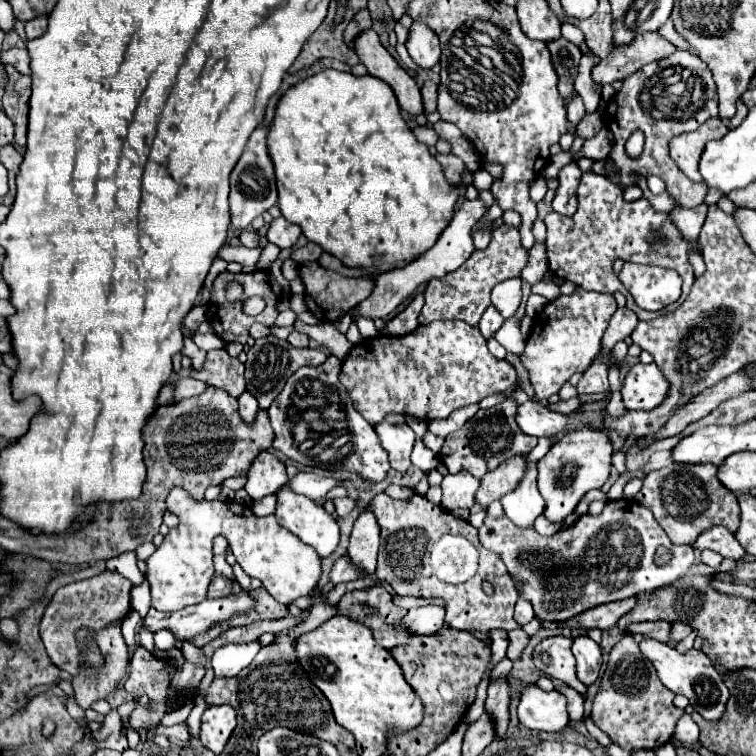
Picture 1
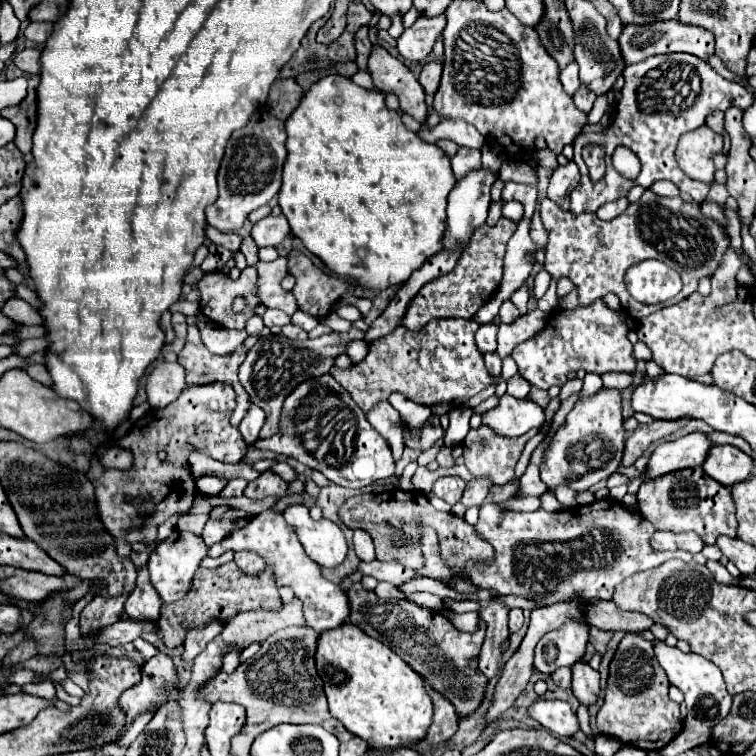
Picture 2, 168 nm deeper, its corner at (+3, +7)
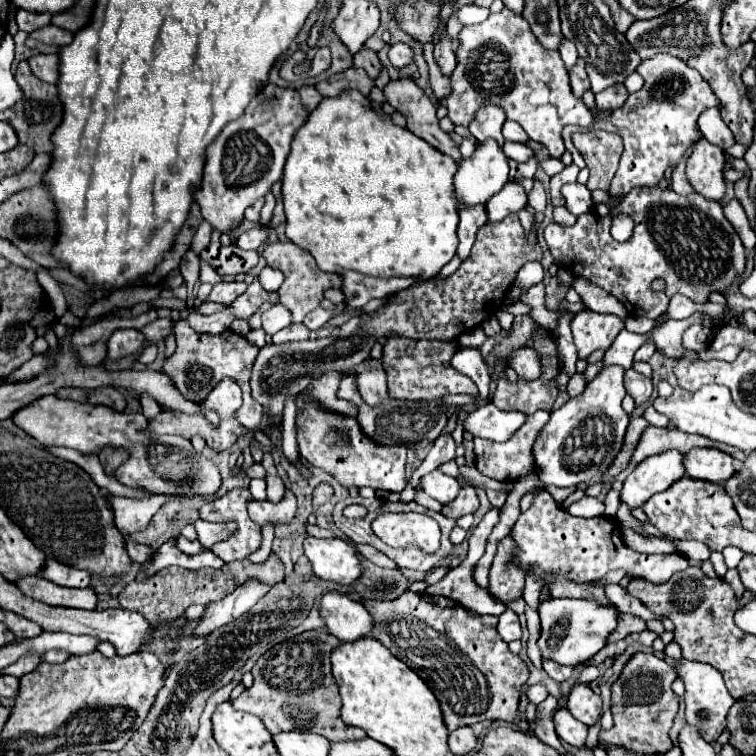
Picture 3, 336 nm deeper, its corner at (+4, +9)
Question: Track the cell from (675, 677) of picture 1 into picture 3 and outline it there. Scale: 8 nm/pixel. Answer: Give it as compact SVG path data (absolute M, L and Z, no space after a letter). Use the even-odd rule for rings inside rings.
M679 658L675 660L677 666L677 678L683 680L685 684L685 720L691 726L697 726L701 736L713 744L717 740L717 736L725 730L725 718L729 708L733 706L733 696L727 692L725 684L723 684L723 676L717 668L711 668L711 664L703 664L703 662L693 662L687 658Z

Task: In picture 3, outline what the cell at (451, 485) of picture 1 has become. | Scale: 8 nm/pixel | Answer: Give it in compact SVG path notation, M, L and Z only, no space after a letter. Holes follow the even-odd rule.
M439 470L423 476L421 480L423 480L425 492L427 492L431 498L439 500L441 504L447 504L447 502L455 500L455 496L457 496L459 490L461 490L461 484L459 484L453 476L447 476L447 474L439 472Z

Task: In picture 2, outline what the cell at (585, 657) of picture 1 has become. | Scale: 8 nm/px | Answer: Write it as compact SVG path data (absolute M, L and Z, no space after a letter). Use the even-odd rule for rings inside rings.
M584 662L572 666L572 692L584 706L594 706L600 696L600 674Z

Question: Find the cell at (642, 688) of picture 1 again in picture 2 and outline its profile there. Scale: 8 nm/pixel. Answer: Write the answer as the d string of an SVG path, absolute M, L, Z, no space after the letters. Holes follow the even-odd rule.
M626 634L610 664L606 698L596 718L598 732L618 738L626 746L662 750L682 730L680 706L668 698L668 688L670 682L654 656L652 642L638 634Z

